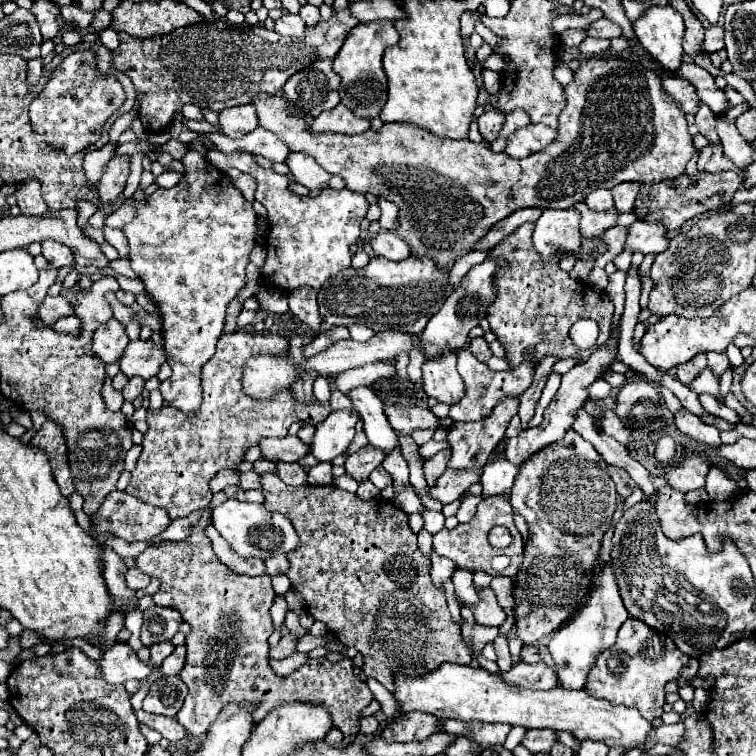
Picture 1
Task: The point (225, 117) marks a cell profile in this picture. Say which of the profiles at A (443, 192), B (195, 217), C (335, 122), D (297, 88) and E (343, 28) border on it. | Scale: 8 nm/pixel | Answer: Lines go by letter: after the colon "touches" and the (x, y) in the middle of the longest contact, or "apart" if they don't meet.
A: touches (256, 113)
B: apart
C: apart
D: apart
E: touches (235, 106)

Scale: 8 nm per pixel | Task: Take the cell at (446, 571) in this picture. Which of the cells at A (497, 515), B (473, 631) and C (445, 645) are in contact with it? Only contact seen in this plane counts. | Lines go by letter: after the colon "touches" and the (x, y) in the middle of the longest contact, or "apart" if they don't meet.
A: touches (446, 557)
B: apart
C: touches (431, 577)

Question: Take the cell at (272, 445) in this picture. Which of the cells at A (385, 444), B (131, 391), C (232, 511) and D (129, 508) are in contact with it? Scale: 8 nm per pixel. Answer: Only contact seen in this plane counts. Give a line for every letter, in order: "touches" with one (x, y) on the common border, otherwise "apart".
A: apart
B: apart
C: apart
D: apart

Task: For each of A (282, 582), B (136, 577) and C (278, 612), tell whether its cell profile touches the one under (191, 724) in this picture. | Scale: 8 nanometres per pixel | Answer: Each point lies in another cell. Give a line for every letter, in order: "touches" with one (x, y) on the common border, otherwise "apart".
A: touches (272, 586)
B: touches (143, 571)
C: touches (270, 613)

